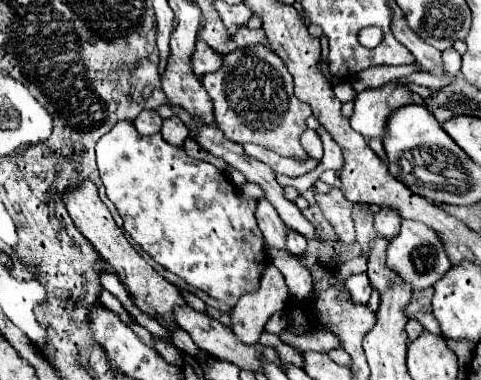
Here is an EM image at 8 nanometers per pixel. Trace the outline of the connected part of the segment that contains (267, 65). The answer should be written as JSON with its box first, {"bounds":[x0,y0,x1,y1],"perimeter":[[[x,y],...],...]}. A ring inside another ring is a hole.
{"bounds":[201,45,311,159],"perimeter":[[[255,45],[229,53],[225,55],[223,65],[215,73],[205,75],[201,81],[213,99],[215,123],[227,139],[235,143],[257,143],[279,155],[299,159],[307,157],[299,137],[307,129],[305,119],[311,111],[293,95],[293,77],[271,49]]]}

